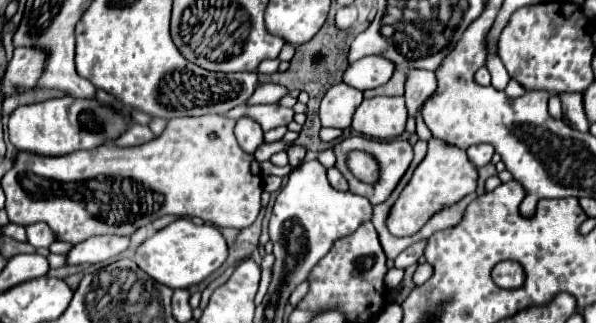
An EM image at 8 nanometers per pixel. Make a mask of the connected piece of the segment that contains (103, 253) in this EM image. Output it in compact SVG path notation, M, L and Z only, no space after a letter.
M91 237L69 251L67 265L101 263L129 249L129 237Z

